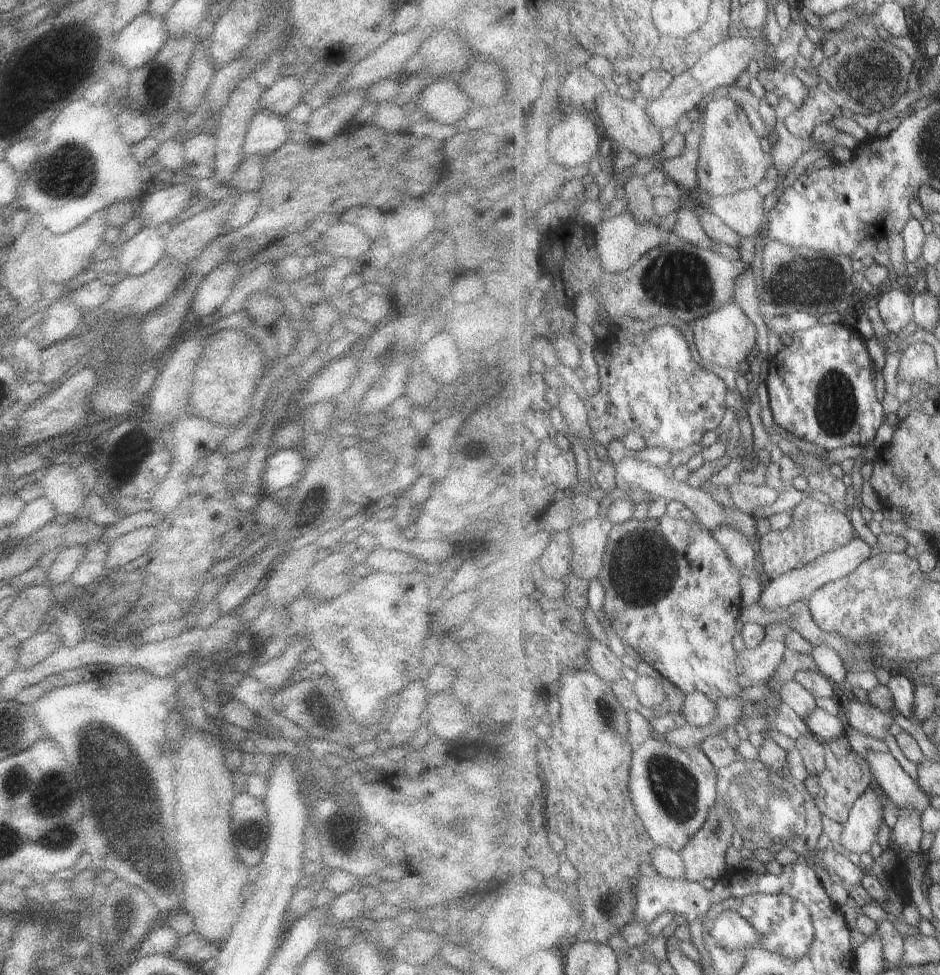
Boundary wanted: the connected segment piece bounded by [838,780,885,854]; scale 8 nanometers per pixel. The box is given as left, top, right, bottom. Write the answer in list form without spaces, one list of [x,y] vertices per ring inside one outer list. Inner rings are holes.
[[[875,780],[870,784],[871,788],[855,802],[849,819],[843,823],[843,834],[838,841],[841,847],[851,853],[862,854],[871,850],[871,846],[878,842],[877,836],[885,818],[885,804],[873,790],[878,784]]]

